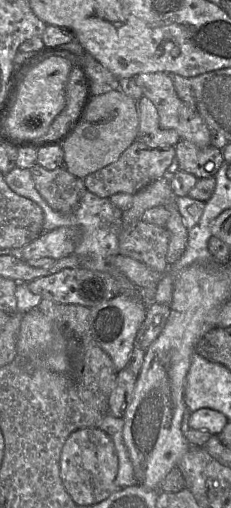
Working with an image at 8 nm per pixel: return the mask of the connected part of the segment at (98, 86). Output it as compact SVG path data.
M74 40L61 45L71 50L83 63L89 77L92 98L119 89L118 79L89 52L85 51L78 41Z

